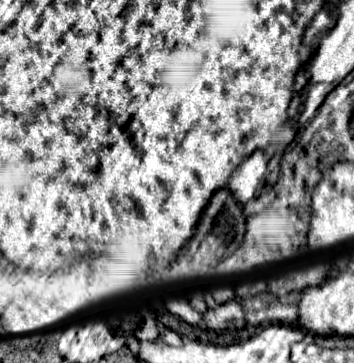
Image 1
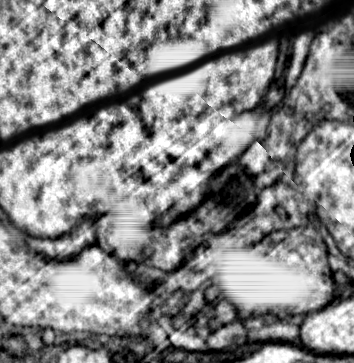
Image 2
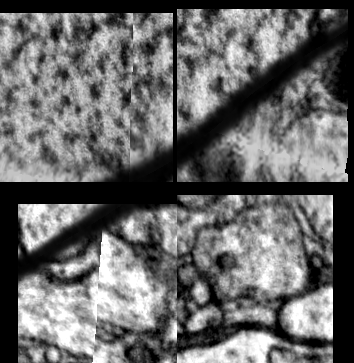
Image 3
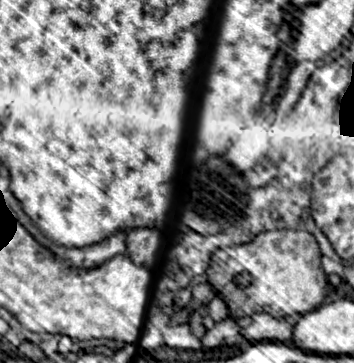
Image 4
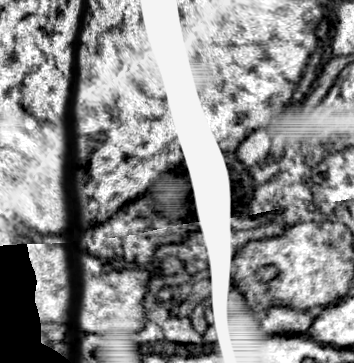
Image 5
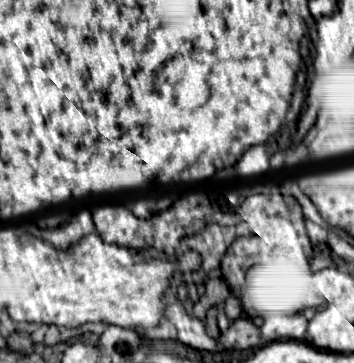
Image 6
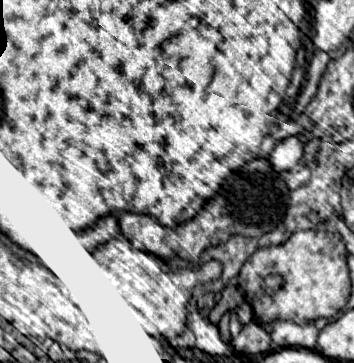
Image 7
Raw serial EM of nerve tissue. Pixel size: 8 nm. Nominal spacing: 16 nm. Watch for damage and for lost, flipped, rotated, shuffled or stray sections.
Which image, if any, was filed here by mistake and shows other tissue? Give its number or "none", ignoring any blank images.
none

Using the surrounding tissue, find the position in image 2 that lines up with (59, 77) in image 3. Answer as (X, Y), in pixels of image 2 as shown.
(81, 54)

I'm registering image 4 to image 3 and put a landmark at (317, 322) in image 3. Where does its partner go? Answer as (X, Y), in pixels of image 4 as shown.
(331, 334)

